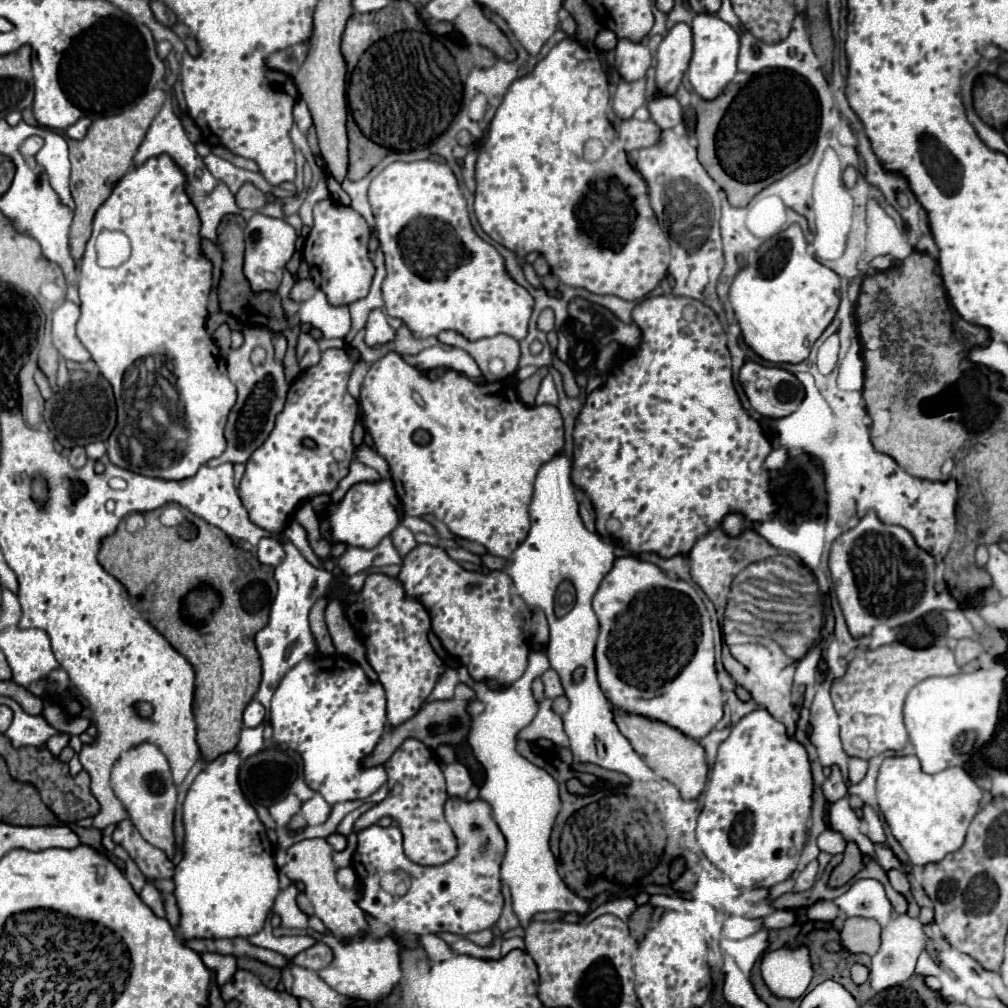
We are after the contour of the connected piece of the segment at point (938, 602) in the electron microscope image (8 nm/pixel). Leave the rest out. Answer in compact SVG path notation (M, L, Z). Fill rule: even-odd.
M874 510L834 540L828 566L852 638L868 636L880 624L896 628L932 610L958 608L950 592L934 592L934 558L920 550L904 528L882 524Z

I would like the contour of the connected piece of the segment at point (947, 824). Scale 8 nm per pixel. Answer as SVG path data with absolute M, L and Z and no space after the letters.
M900 754L900 756L894 756L894 758L886 758L878 766L878 776L876 776L876 804L878 804L878 810L874 810L874 812L880 816L886 842L887 834L891 832L890 834L908 854L910 864L926 866L930 862L942 860L950 852L956 852L964 844L966 830L968 830L972 818L976 816L976 812L980 808L982 794L984 792L976 786L976 782L968 776L968 772L964 768L954 766L954 768L946 768L938 774L926 774L926 772L922 772L916 756Z

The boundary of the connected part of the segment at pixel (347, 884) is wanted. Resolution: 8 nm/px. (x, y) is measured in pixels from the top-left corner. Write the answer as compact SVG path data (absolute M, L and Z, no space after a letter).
M340 868L340 870L336 872L336 880L338 880L338 884L342 884L342 888L346 888L346 892L350 892L350 894L354 892L356 882L358 882L354 868Z

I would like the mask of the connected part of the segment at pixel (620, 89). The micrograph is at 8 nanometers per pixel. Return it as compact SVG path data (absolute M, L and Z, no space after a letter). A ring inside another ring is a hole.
M624 78L618 80L616 94L614 94L614 114L620 120L630 118L636 108L644 106L644 102L646 102L644 80L638 80L638 82L628 82Z

